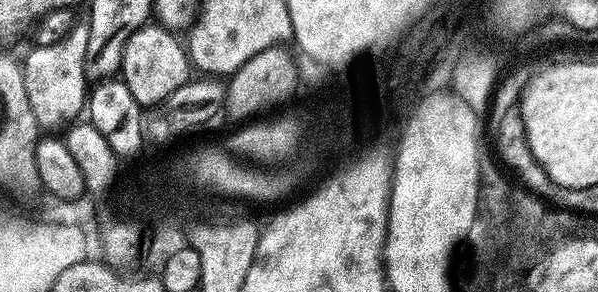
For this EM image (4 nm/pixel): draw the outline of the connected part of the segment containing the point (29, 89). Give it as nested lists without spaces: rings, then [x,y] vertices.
[[[76,24],[64,39],[49,46],[33,45],[33,50],[22,58],[26,100],[30,100],[30,108],[41,131],[63,131],[85,113],[86,99],[90,94],[90,83],[84,74],[87,39],[87,25]]]

